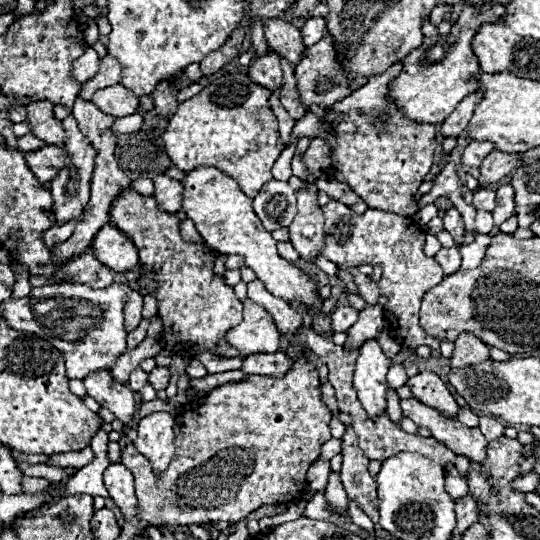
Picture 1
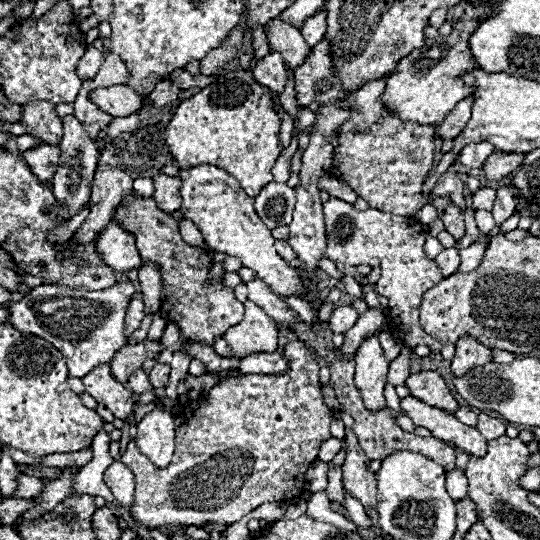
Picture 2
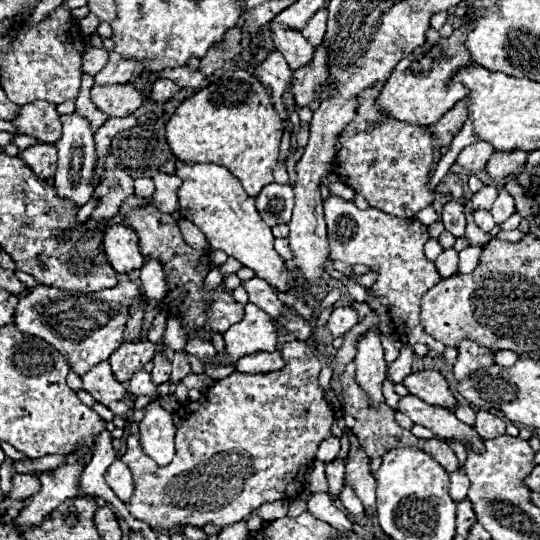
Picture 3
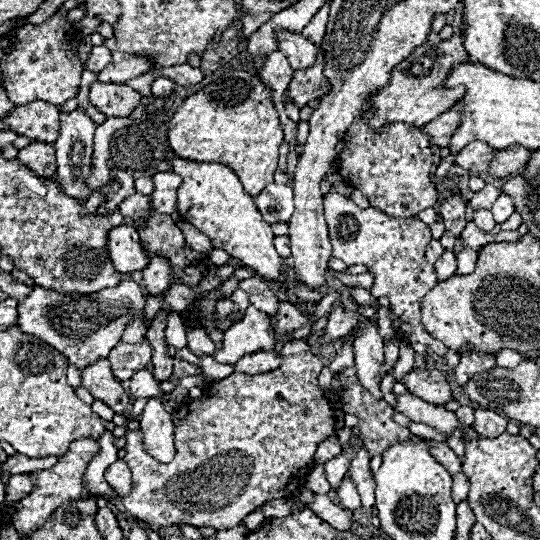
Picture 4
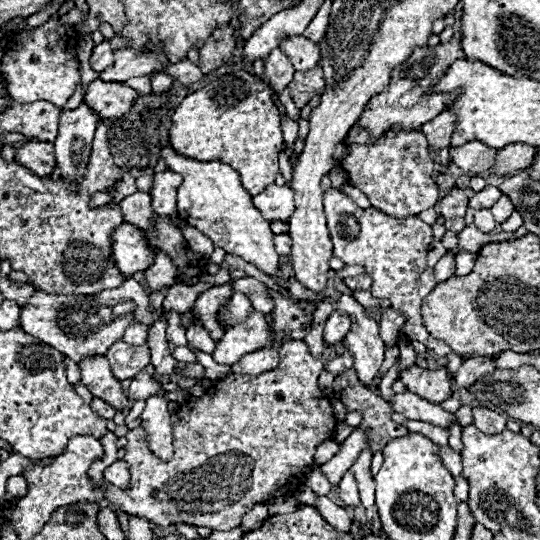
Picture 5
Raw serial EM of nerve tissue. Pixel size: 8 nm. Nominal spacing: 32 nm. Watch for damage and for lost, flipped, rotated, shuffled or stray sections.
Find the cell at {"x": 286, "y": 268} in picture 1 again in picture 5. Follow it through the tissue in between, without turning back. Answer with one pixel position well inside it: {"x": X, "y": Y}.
{"x": 211, "y": 198}

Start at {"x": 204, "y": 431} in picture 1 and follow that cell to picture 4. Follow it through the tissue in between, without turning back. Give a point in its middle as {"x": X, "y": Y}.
{"x": 252, "y": 438}

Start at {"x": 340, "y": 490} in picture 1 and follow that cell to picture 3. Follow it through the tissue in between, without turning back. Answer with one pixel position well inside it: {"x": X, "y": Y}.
{"x": 335, "y": 470}

